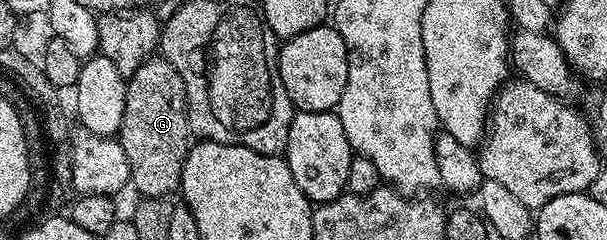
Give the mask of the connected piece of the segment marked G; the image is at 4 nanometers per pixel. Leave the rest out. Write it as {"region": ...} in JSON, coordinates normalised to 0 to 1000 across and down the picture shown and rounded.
{"region":[[[265,229],[244,238],[219,313],[208,325],[206,479],[199,496],[199,529],[193,579],[199,613],[206,613],[206,646],[213,663],[216,771],[236,821],[280,825],[282,800],[297,783],[301,746],[301,683],[311,617],[311,542],[308,529],[308,383],[298,313]]]}

